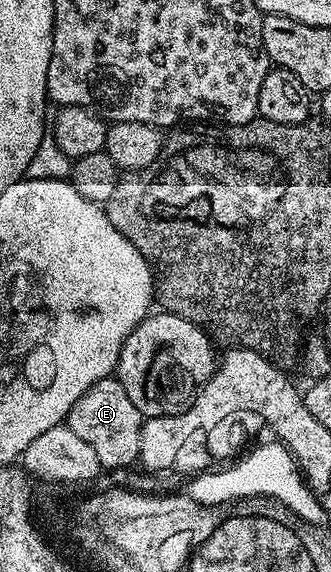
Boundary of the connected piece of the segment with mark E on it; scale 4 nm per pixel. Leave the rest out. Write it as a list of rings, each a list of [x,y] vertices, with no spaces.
[[[108,378],[81,394],[73,410],[69,410],[65,424],[73,430],[73,434],[78,434],[84,442],[93,446],[100,469],[110,470],[129,468],[138,461],[144,419],[137,406],[133,406],[129,394],[125,394],[125,385],[117,378]]]

